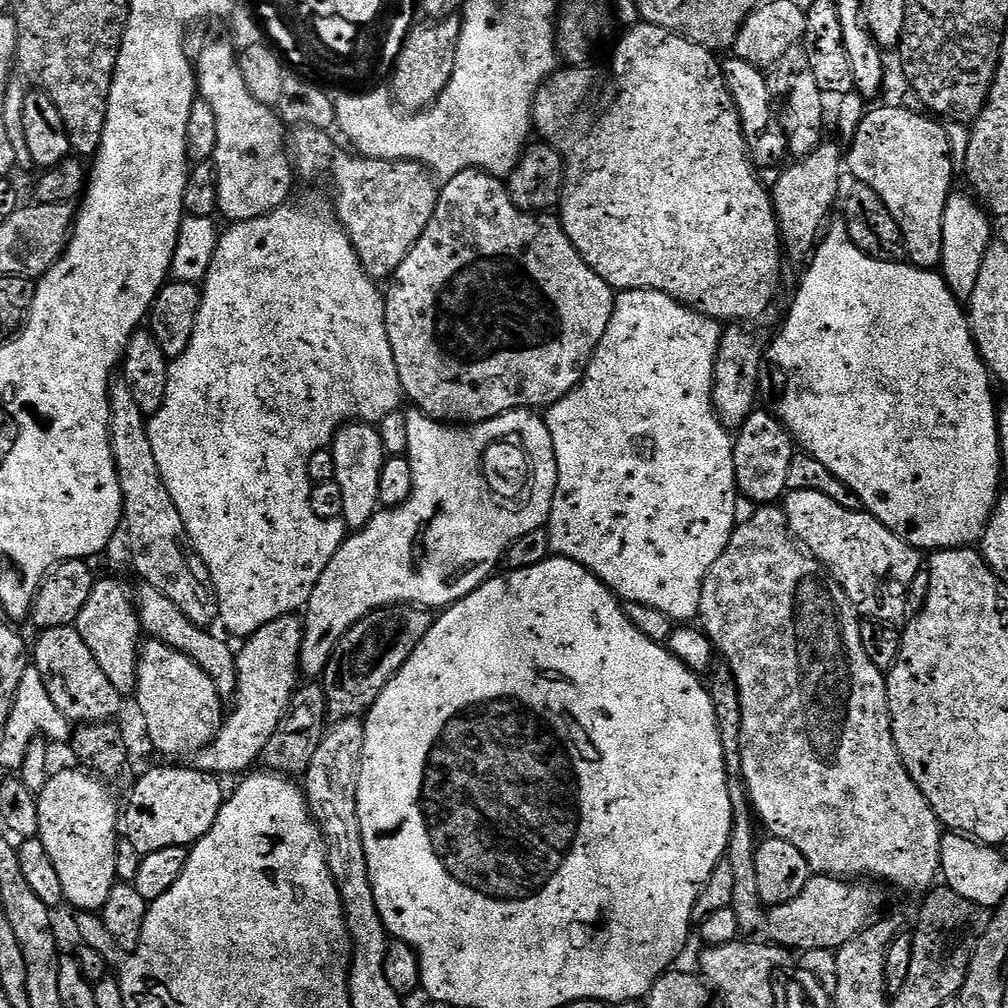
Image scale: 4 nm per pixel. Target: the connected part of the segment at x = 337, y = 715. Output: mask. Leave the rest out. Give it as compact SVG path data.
M391 604L389 608L379 608L378 610L374 610L370 614L366 614L363 616L357 624L354 626L350 626L350 630L348 633L341 638L338 643L336 643L336 648L332 651L332 657L328 660L328 665L323 670L322 673L322 683L324 686L324 694L327 700L327 715L331 717L333 721L337 720L347 720L349 718L360 718L367 713L368 709L371 708L372 703L375 702L377 698L380 696L380 691L388 685L392 679L396 676L396 671L399 670L401 666L404 665L406 661L410 658L410 654L416 649L418 646L418 642L428 633L430 626L432 625L434 616L429 609L422 608L419 606L413 606L410 604Z

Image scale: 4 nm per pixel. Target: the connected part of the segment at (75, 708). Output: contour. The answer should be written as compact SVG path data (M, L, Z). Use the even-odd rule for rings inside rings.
M75 627L46 628L39 633L36 640L36 661L34 667L46 686L46 694L50 694L50 702L58 706L58 710L69 722L82 724L99 724L111 721L120 712L122 693L102 674L94 654Z

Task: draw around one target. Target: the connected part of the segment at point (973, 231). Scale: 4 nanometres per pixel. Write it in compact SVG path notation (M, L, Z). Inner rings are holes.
M949 195L942 214L942 258L938 268L957 300L968 302L972 299L974 286L978 286L978 270L982 270L982 258L989 244L993 243L994 224L992 228L993 221L989 213L971 195L956 195Z

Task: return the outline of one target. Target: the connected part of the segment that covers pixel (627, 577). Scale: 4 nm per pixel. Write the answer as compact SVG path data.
M629 288L616 292L616 305L606 334L598 342L594 354L588 360L588 369L580 379L580 385L546 412L546 423L552 439L556 459L556 489L552 509L548 515L546 531L549 549L557 556L564 556L590 570L621 601L642 606L654 606L662 610L674 622L692 622L700 614L702 582L712 563L720 557L730 542L732 530L738 523L736 516L736 475L732 453L733 433L720 423L712 404L712 383L716 369L716 351L720 348L721 321L702 316L692 308L677 304L668 296L652 288Z

